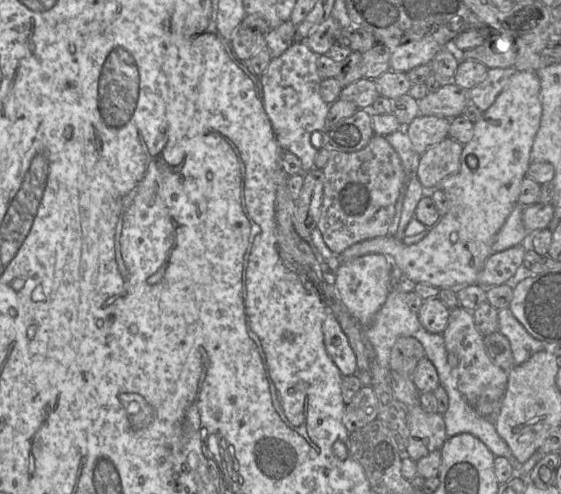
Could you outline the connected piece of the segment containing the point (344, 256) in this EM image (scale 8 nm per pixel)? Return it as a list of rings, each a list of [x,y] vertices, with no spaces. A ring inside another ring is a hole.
[[[516,71],[495,102],[483,113],[481,119],[474,123],[473,137],[463,146],[459,172],[442,180],[437,187],[447,197],[448,212],[428,229],[428,234],[421,241],[406,245],[392,235],[368,239],[352,245],[337,255],[335,265],[370,253],[383,254],[393,257],[403,275],[415,283],[425,283],[438,289],[449,288],[456,293],[465,286],[476,284],[479,272],[493,253],[492,245],[497,233],[518,204],[520,186],[531,164],[531,149],[542,116],[540,87],[536,72]],[[468,155],[477,157],[476,169],[468,167],[466,163]]]

